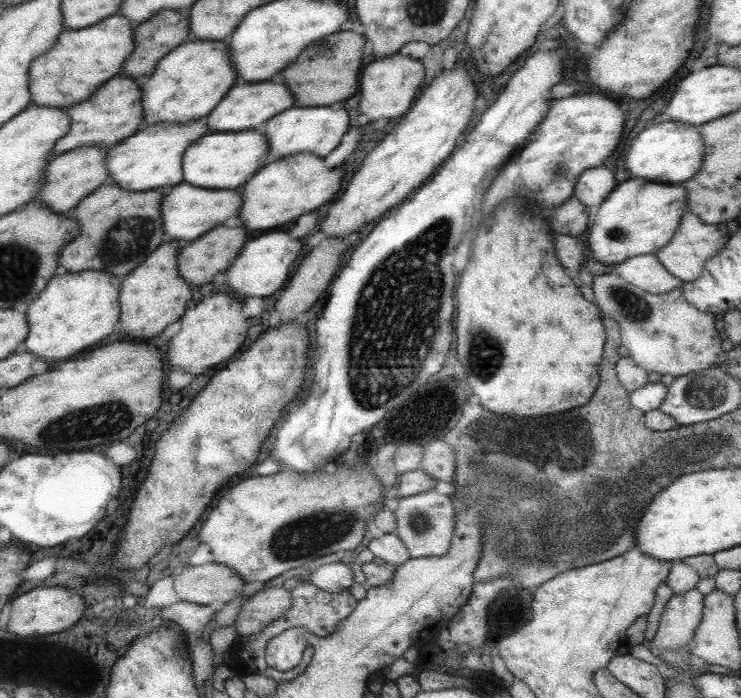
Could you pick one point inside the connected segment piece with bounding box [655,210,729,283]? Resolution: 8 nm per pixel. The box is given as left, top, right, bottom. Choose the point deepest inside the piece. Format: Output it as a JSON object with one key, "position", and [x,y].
{"position":[695,242]}

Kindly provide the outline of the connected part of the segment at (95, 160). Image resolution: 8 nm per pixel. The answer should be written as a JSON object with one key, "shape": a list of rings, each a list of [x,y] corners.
{"shape":[[[87,146],[53,156],[47,166],[45,183],[36,195],[36,200],[42,201],[51,211],[68,215],[93,190],[109,181],[107,151],[104,147]]]}

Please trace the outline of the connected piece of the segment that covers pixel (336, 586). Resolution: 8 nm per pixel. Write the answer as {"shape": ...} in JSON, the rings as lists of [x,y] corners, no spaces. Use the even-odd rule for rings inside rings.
{"shape":[[[342,561],[321,565],[311,574],[311,583],[326,592],[338,594],[354,584],[354,571]]]}

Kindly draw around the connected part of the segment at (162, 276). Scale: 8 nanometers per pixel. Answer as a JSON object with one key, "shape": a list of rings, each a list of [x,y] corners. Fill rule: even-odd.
{"shape":[[[165,240],[121,282],[122,314],[120,314],[120,320],[124,324],[126,334],[130,334],[132,338],[147,340],[156,337],[168,324],[177,322],[186,312],[188,308],[186,302],[192,298],[192,288],[178,270],[178,250],[183,243]]]}

